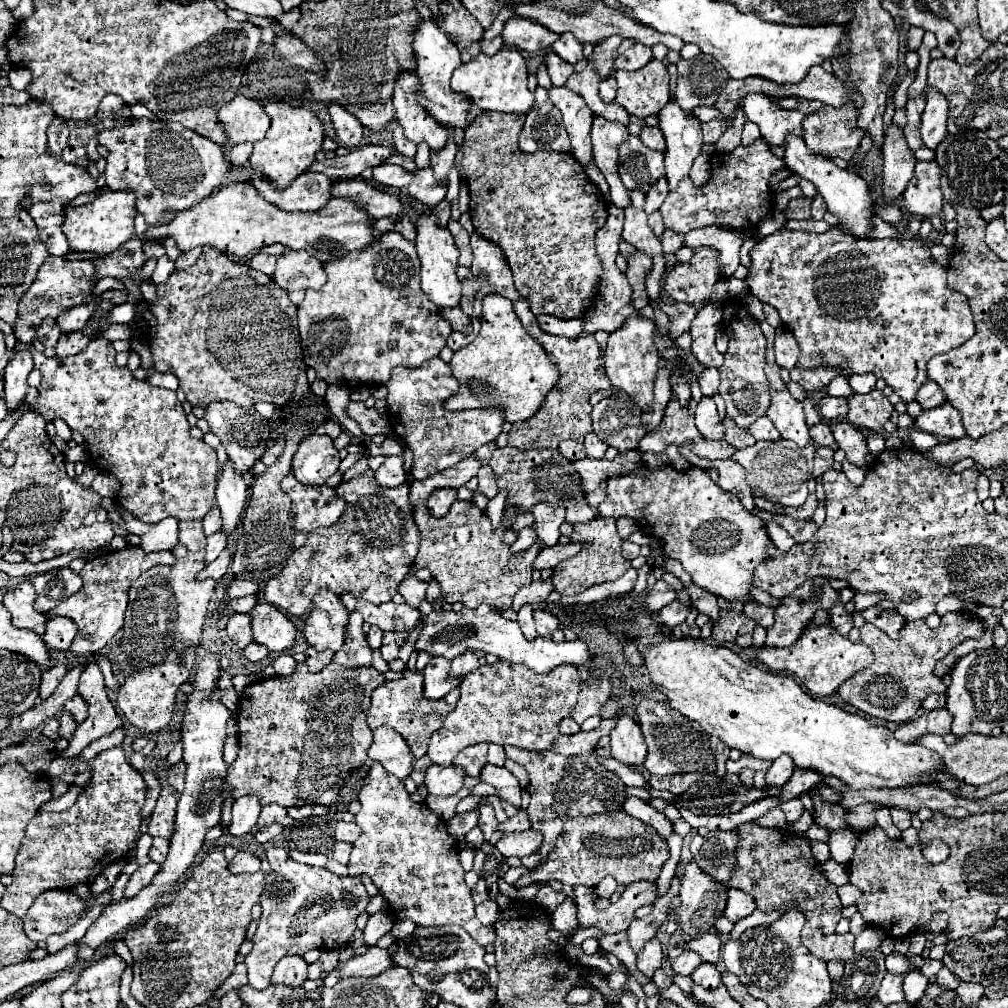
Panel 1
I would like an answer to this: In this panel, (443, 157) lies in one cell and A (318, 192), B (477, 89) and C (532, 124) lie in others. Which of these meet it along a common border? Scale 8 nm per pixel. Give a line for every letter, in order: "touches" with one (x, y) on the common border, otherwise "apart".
A: apart
B: apart
C: apart

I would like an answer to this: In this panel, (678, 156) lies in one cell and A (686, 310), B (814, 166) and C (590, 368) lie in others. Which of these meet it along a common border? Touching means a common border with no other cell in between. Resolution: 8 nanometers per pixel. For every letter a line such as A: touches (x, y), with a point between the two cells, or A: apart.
A: apart
B: apart
C: apart

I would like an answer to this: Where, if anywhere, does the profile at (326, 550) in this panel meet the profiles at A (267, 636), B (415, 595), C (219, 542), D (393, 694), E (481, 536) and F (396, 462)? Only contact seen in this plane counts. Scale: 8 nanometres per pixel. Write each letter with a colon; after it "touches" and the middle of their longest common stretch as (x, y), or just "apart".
A: touches (278, 608)
B: touches (401, 582)
C: apart
D: apart
E: touches (420, 535)
F: touches (385, 486)

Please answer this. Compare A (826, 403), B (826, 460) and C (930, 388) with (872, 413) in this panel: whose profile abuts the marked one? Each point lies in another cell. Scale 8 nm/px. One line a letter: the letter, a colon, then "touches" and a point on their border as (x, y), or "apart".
A: touches (847, 408)
B: apart
C: apart

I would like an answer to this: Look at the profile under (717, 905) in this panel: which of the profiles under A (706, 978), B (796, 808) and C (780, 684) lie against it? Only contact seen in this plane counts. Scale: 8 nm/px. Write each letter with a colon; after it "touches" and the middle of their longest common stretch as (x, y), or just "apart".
A: apart
B: apart
C: apart

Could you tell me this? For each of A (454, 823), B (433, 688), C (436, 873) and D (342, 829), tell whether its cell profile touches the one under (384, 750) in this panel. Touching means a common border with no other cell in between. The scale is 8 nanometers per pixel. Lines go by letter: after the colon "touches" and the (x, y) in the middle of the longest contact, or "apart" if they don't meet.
A: apart
B: apart
C: touches (386, 769)
D: apart

